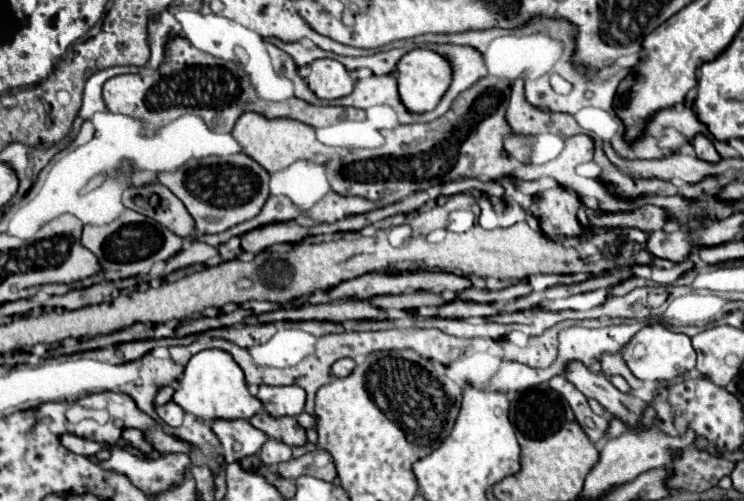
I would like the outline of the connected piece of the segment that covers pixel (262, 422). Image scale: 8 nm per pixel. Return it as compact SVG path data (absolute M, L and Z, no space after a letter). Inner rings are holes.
M260 411L258 415L254 415L250 419L250 423L264 431L270 439L276 439L276 441L284 441L286 445L290 447L302 447L308 439L306 439L306 429L298 425L298 421L294 417L280 417L280 419L274 419L270 417L266 411Z

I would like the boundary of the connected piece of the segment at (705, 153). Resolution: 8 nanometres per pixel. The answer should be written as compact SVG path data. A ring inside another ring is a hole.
M698 135L692 145L694 145L694 151L696 151L698 159L702 159L706 163L720 163L720 155L716 153L716 149L714 149L714 145L712 145L710 139Z

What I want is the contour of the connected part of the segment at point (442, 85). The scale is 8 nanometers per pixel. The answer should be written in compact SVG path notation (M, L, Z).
M414 49L414 51L406 53L398 61L394 73L398 77L400 101L410 113L432 111L438 105L440 97L446 93L446 89L450 87L450 81L452 81L452 71L450 71L448 61L444 57L440 57L438 53L428 51L428 49Z

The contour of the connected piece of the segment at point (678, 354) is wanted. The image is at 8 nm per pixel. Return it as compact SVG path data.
M660 323L646 325L644 329L640 329L636 337L632 337L632 341L620 353L634 377L638 377L640 381L652 381L652 383L674 381L676 377L680 377L680 373L690 373L696 365L696 351L690 345L690 337L682 333L674 333Z

